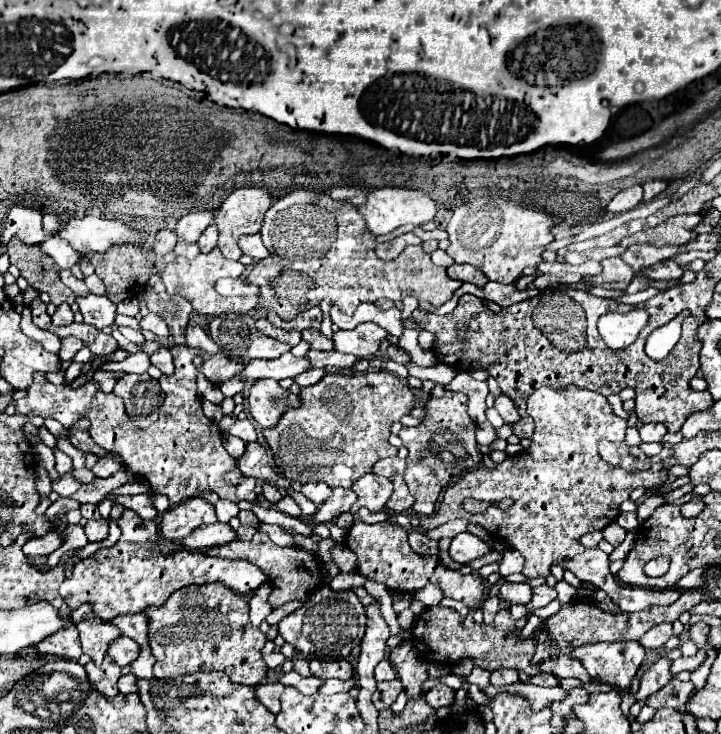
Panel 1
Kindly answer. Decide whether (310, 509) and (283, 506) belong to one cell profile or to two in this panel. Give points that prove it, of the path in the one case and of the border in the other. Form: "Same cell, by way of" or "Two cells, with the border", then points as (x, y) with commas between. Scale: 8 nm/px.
Two cells, with the border (285, 494), (291, 496), (291, 498), (295, 500), (295, 502), (299, 505), (299, 508), (301, 509), (301, 514)

